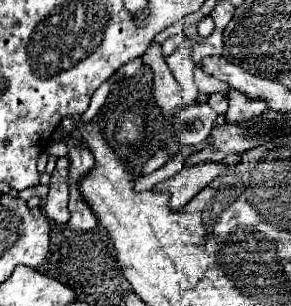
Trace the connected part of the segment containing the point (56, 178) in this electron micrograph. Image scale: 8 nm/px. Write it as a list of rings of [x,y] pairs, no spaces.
[[[58,157],[56,169],[52,171],[50,179],[50,193],[44,203],[44,211],[56,223],[66,223],[70,219],[68,211],[68,173],[70,173],[70,159]]]

